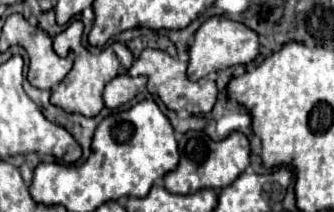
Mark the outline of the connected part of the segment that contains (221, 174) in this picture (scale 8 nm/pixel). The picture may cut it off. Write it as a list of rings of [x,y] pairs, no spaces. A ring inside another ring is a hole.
[[[185,131],[177,137],[179,137],[179,153],[181,153],[179,165],[177,169],[169,171],[169,175],[163,177],[163,185],[171,193],[187,195],[203,187],[223,189],[229,183],[233,183],[233,179],[237,179],[237,175],[241,175],[249,167],[249,141],[239,131],[231,133],[229,137],[221,141],[209,139],[203,131]]]

